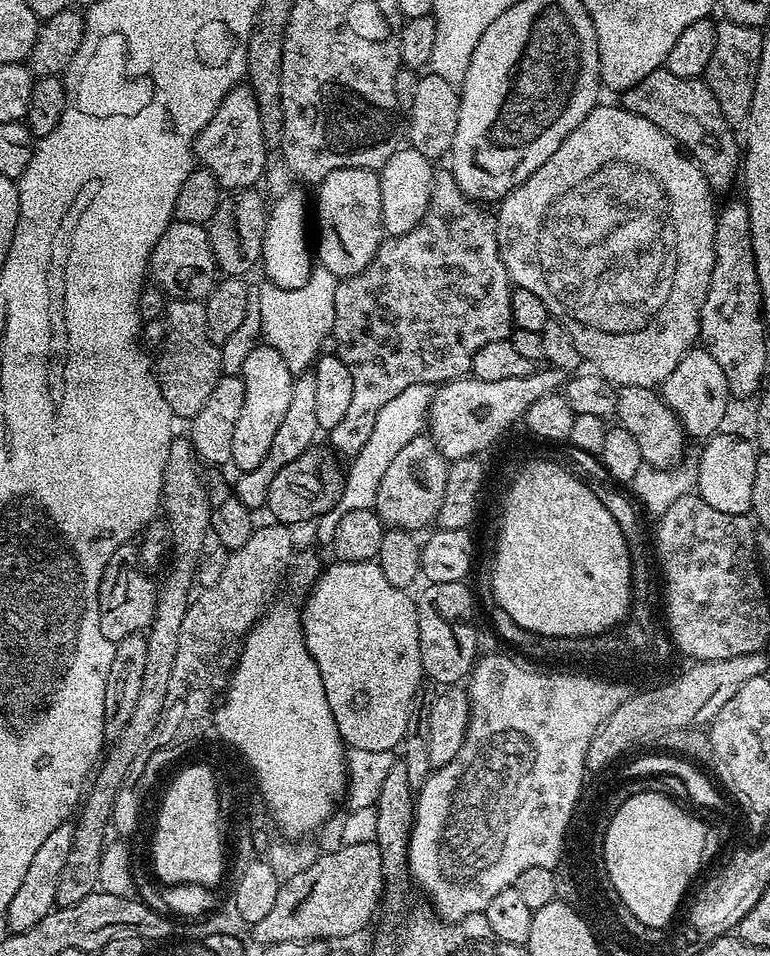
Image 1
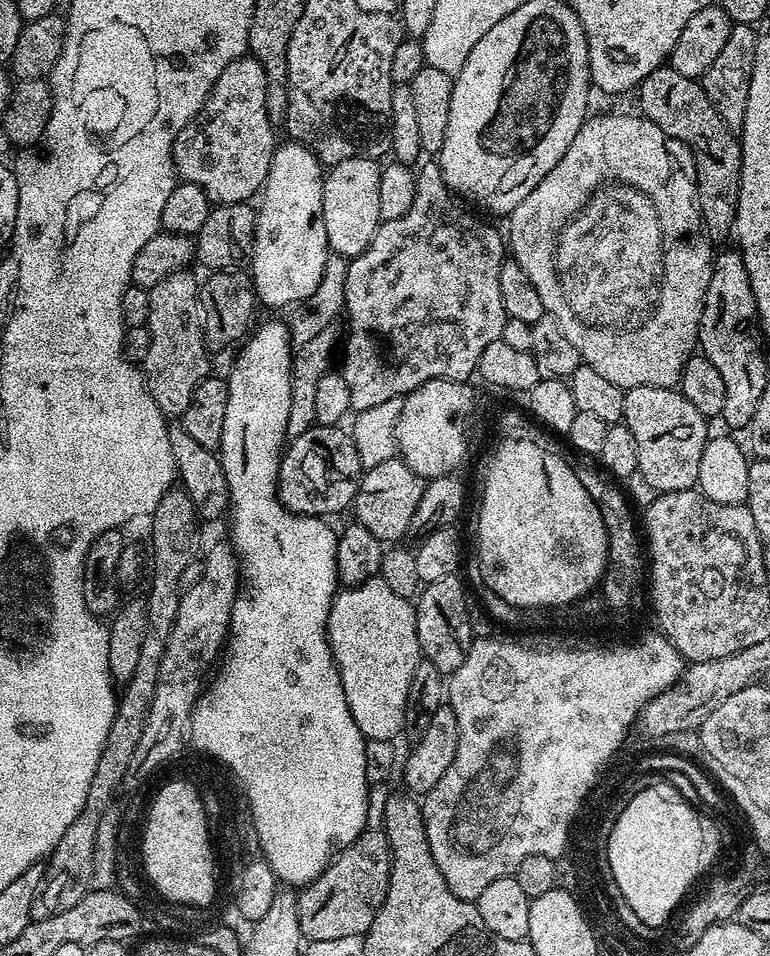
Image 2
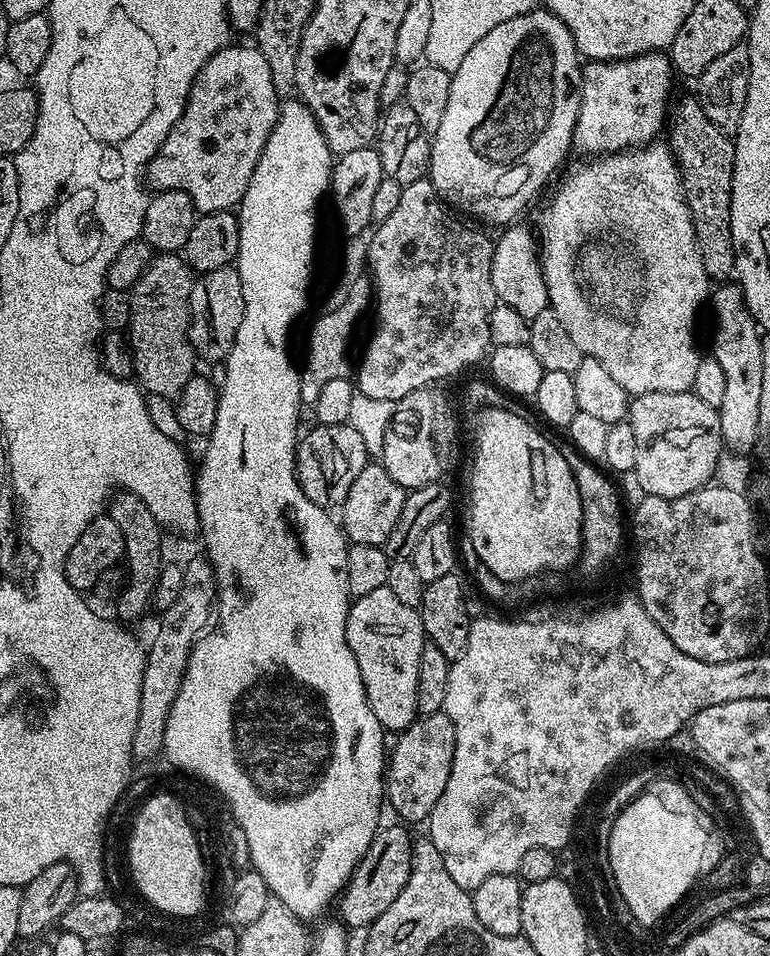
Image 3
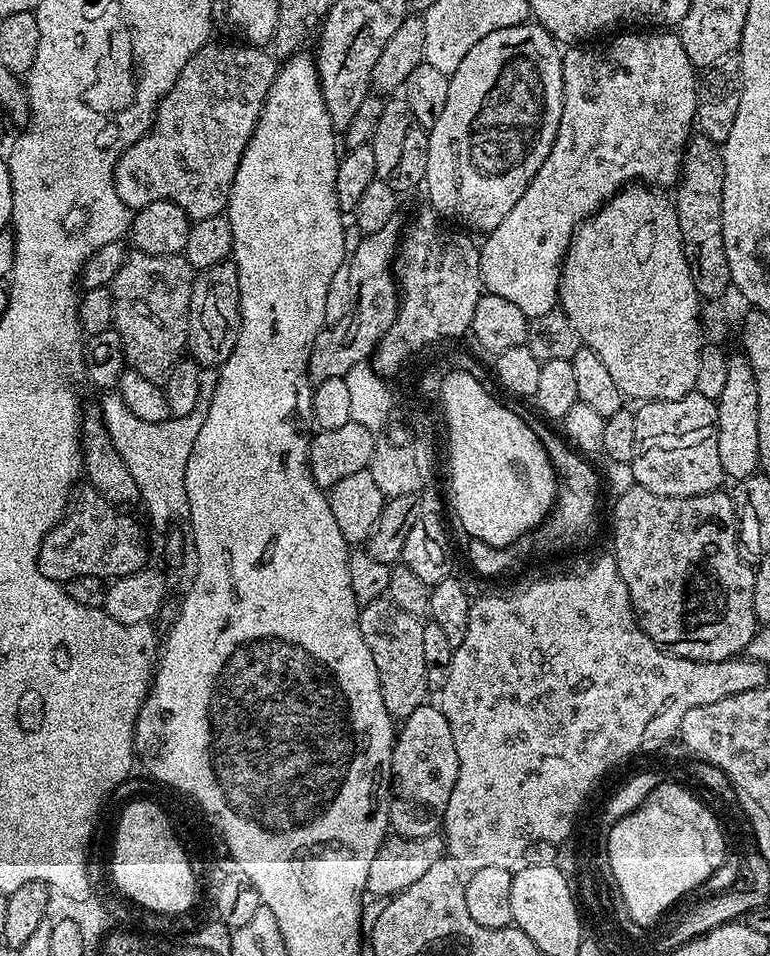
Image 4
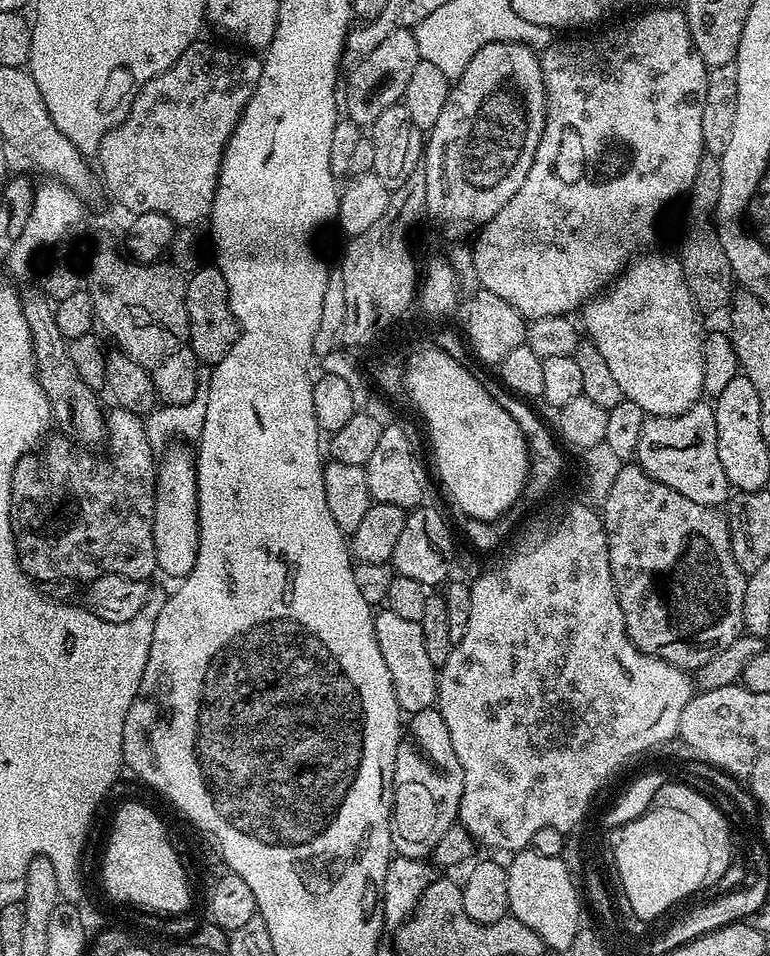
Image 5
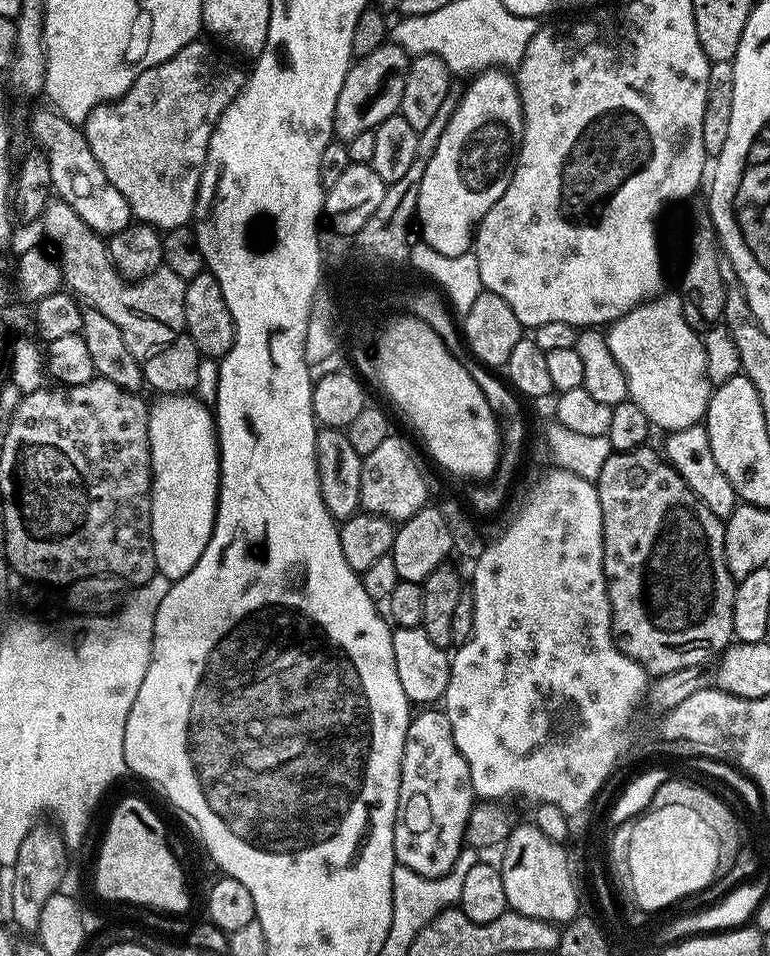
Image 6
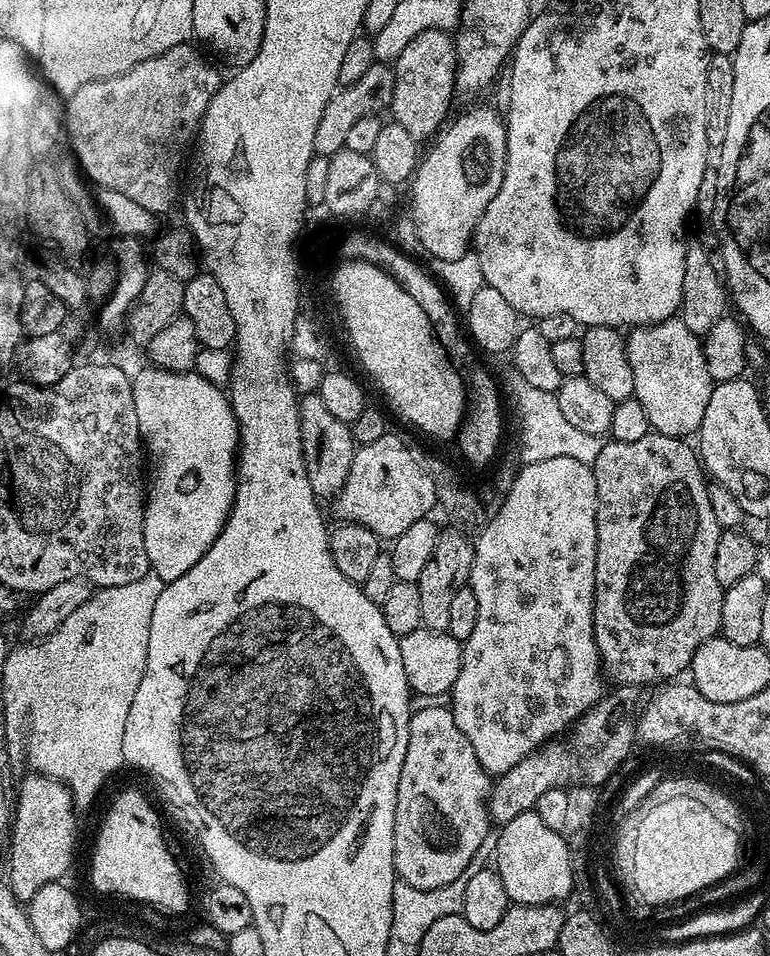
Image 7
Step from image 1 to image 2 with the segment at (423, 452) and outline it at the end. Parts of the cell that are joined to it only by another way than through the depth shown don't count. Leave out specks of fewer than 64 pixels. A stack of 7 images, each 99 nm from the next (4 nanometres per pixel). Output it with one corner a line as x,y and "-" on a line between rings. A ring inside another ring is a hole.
399,458
367,469
361,475
360,485
356,491
355,523
366,526
366,530
370,530
370,534
374,534
374,538
381,542
403,541
400,539
408,536
410,518
414,518
414,510
418,510
418,502
422,502
425,483
424,477
414,474
414,470
410,470
410,466
406,466
406,462

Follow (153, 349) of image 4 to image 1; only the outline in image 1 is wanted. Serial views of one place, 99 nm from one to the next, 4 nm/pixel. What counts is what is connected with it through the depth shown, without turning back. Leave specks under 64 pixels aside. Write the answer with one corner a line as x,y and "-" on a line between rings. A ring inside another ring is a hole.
169,299
162,319
166,326
166,338
154,360
156,381
173,417
191,418
198,414
198,410
202,410
202,405
210,398
214,386
220,380
221,345
210,338
206,326
206,310
201,301

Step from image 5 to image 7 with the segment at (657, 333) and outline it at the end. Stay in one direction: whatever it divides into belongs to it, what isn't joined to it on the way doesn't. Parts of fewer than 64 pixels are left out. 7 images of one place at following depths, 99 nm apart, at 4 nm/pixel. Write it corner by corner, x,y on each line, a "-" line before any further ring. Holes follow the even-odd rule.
679,318
663,320
627,333
630,370
634,370
634,398
642,402
652,428
667,436
688,438
699,433
706,402
710,402
714,382
706,370
704,345

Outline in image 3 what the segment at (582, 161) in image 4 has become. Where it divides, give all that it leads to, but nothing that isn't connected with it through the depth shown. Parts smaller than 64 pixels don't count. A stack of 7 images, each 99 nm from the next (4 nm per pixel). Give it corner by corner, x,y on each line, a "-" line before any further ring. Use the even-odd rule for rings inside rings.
644,52
625,60
587,61
580,73
580,109
572,148
595,158
653,143
659,137
656,135
665,131
670,115
672,76
672,61
664,52
-
516,222
505,227
500,237
498,235
495,237
492,245
490,278
494,282
497,301
506,306
514,306
518,314
522,314
528,321
531,321
550,305
544,271
540,265
538,240
533,229
528,228
523,228
520,222

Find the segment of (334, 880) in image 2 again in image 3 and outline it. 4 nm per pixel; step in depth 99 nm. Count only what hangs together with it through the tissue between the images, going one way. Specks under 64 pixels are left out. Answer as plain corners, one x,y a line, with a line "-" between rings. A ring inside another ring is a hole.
385,825
371,840
366,854
359,860
358,866
352,871
351,878
345,884
338,898
339,919
347,926
356,926
360,930
367,928
381,913
398,898
412,869
412,836
403,825

